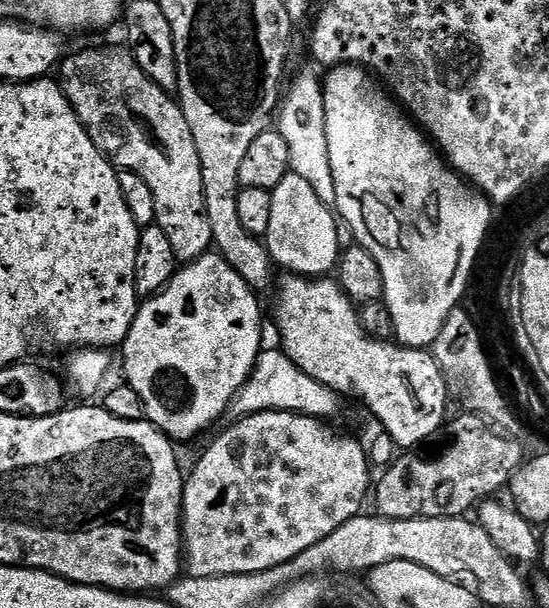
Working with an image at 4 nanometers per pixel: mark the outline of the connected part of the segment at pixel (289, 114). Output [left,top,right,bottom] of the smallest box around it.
[275,72,336,206]

